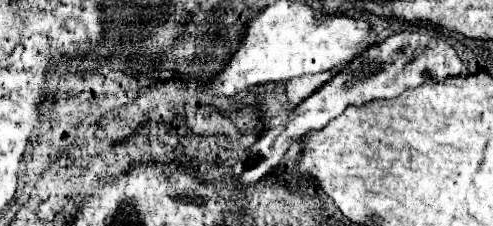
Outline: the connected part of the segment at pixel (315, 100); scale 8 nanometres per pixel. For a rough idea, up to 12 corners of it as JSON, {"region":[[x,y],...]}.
{"region":[[400,32],[352,58],[234,166],[238,184],[348,106],[464,72],[434,36]]}

